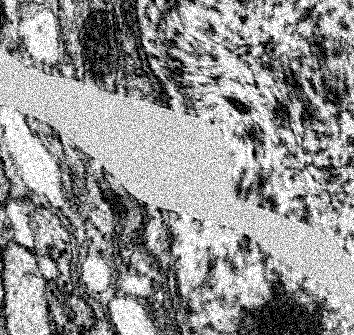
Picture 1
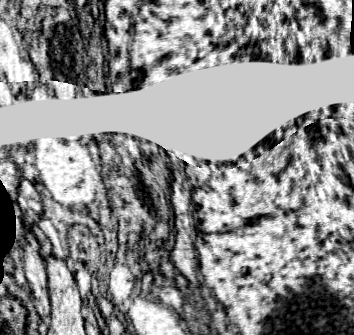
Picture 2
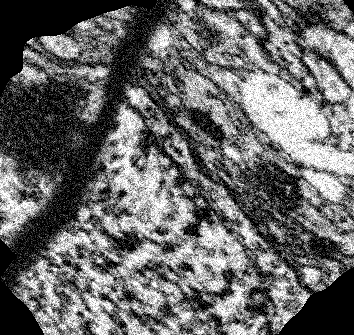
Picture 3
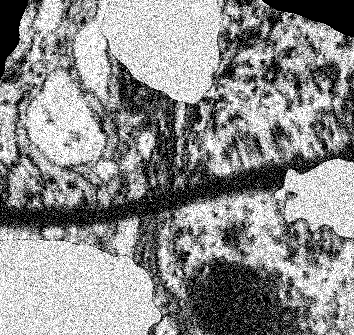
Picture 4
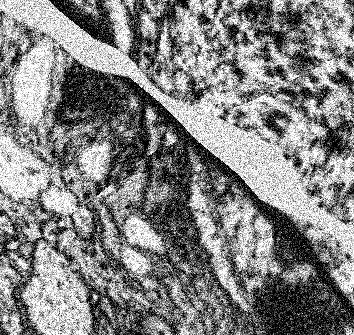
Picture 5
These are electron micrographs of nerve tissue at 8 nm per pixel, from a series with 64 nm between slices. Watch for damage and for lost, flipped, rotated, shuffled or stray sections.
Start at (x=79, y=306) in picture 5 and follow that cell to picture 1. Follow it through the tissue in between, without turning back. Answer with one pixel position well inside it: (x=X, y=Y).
(x=28, y=323)

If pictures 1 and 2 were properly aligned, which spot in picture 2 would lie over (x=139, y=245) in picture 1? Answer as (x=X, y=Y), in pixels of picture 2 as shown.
(x=161, y=255)

